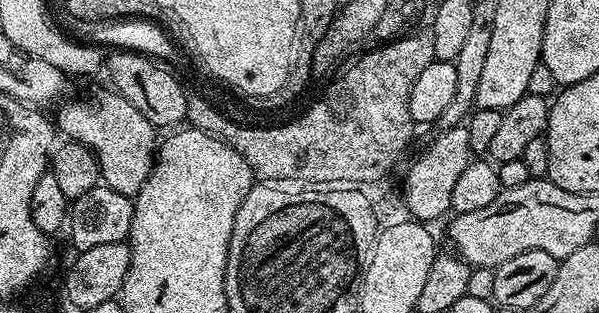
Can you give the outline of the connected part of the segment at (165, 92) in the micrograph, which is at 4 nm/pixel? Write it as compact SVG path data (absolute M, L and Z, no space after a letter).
M114 51L110 54L104 69L110 72L110 81L114 84L111 86L121 97L128 99L128 103L132 103L132 107L136 107L144 119L148 119L155 127L178 127L186 121L188 93L182 90L181 83L165 69L165 64L140 52Z

